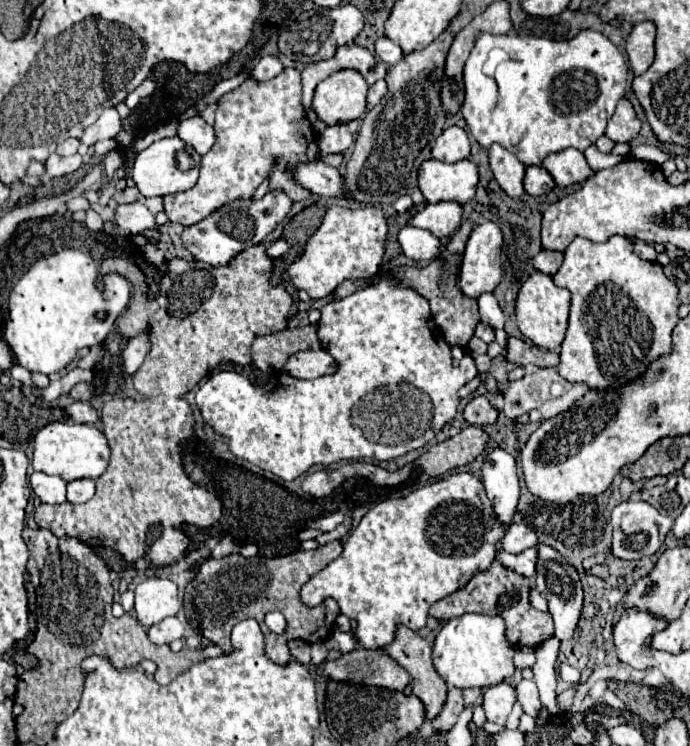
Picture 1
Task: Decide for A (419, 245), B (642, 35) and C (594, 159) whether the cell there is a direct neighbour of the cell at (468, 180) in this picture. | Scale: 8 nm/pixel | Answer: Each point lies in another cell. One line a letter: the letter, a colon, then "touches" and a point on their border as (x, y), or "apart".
A: apart
B: apart
C: apart

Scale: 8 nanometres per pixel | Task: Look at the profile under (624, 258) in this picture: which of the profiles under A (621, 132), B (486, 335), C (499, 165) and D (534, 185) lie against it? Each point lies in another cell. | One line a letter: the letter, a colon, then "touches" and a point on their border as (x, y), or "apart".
A: apart
B: apart
C: apart
D: apart

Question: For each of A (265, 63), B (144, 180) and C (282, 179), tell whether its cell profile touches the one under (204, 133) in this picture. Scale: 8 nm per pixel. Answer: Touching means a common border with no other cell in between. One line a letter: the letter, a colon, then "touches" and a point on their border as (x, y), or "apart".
A: apart
B: touches (182, 140)
C: touches (215, 140)

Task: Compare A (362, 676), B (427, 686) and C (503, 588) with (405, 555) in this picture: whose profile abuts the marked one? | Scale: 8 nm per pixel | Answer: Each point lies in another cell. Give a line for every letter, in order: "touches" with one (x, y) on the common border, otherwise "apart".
A: touches (372, 648)
B: touches (395, 632)
C: touches (459, 588)

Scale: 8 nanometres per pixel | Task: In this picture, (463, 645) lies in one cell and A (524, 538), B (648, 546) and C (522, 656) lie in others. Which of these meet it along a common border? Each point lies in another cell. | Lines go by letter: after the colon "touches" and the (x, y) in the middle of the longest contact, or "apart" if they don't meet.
A: apart
B: apart
C: touches (512, 659)

